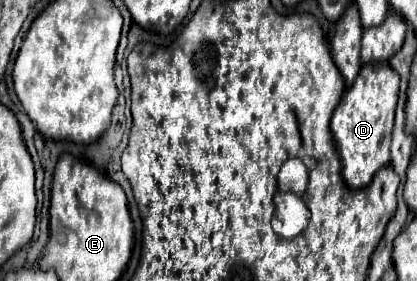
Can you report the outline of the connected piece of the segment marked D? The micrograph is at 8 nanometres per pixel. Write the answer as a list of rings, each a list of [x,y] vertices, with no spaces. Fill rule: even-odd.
[[[386,63],[362,65],[352,87],[340,97],[332,115],[332,135],[342,155],[342,169],[348,187],[366,187],[374,173],[390,163],[390,135],[394,127],[394,111],[398,103],[398,73]]]

